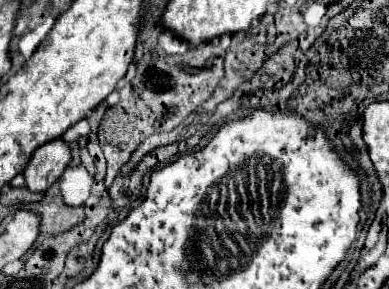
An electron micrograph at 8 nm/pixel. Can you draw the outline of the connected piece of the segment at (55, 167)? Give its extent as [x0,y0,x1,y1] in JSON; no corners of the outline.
[23,138,71,192]

